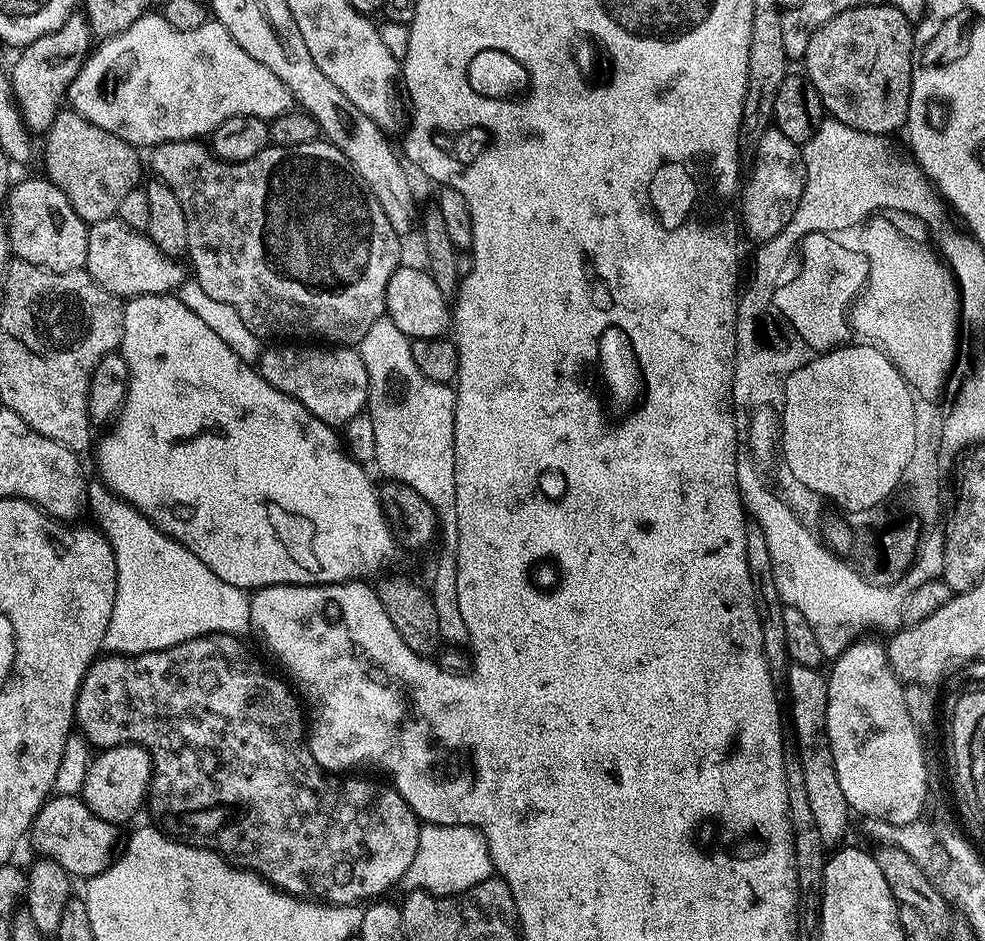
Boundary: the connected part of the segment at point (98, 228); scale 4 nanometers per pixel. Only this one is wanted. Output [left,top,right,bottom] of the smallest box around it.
[84,220,186,298]

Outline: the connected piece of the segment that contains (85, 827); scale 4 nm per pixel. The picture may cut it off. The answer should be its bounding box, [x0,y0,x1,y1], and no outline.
[30,794,118,878]

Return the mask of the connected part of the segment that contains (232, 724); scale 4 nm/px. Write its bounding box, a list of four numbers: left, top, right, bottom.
[75,634,421,906]

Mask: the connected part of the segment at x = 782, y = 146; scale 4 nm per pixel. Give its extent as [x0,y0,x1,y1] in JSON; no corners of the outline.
[742,126,804,245]

